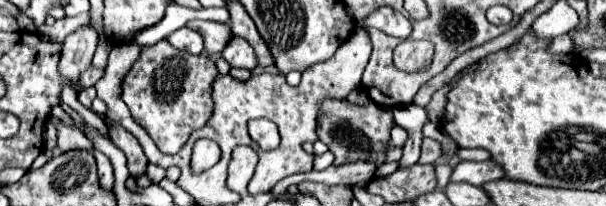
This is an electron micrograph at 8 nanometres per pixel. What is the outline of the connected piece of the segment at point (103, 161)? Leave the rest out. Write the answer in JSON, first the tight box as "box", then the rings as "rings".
{"box":[93,150,113,190],"rings":[[[93,150],[93,156],[95,156],[95,160],[97,160],[101,184],[103,184],[107,190],[111,190],[111,188],[113,188],[113,166],[111,166],[111,162],[109,162],[99,150]]]}

